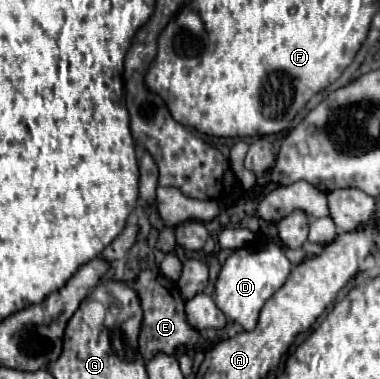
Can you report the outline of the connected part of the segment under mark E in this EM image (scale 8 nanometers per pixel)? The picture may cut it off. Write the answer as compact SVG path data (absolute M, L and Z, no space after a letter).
M142 270L136 280L134 280L134 290L138 294L142 312L144 312L144 322L140 328L140 354L150 360L154 354L164 352L164 354L174 354L174 350L182 344L194 346L200 338L200 332L192 328L186 320L184 314L184 300L180 296L180 290L176 282L168 280L162 274L156 274L152 270Z

